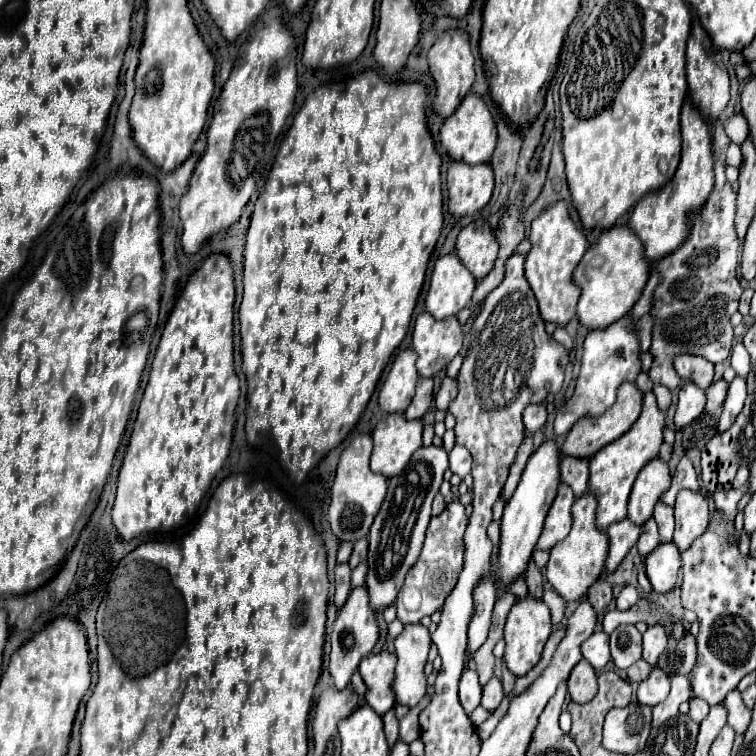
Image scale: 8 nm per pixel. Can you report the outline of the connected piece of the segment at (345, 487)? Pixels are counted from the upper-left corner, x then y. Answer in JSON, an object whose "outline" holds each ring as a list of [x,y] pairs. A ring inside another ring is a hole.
{"outline":[[[361,434],[351,440],[349,448],[341,452],[335,482],[331,486],[331,504],[329,504],[329,524],[333,534],[343,542],[355,542],[367,536],[383,500],[387,494],[387,478],[383,474],[371,472],[369,456],[373,450],[373,440],[369,434]]]}

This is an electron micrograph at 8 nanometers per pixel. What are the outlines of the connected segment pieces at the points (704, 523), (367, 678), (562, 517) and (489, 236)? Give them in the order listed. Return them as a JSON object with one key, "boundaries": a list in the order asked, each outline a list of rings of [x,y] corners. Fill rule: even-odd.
{"boundaries":[[[[681,490],[675,502],[675,534],[673,542],[683,552],[709,526],[707,500],[699,492]]],[[[387,650],[379,654],[371,654],[363,658],[359,664],[361,678],[367,686],[365,700],[379,716],[383,716],[395,702],[395,692],[393,692],[395,664],[397,664],[397,656]]],[[[561,484],[557,498],[545,518],[545,526],[543,526],[543,532],[537,542],[539,550],[551,550],[559,540],[563,540],[567,536],[571,522],[573,522],[573,516],[571,516],[573,500],[575,500],[573,490],[567,484]]],[[[479,218],[467,224],[457,236],[455,250],[461,262],[467,266],[467,270],[473,272],[477,280],[487,276],[497,258],[497,240],[489,222]]]]}

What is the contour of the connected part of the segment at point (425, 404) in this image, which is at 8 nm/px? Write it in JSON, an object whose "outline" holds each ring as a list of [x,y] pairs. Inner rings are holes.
{"outline":[[[419,378],[417,380],[417,394],[415,394],[415,398],[411,400],[411,404],[407,408],[405,418],[407,420],[423,418],[423,414],[427,412],[431,400],[433,400],[433,380],[431,378]]]}

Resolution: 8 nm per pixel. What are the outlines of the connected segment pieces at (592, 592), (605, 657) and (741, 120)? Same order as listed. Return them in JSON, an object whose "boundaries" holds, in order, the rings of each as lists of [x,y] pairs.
{"boundaries":[[[[603,580],[595,582],[595,584],[589,588],[587,598],[589,598],[589,602],[591,602],[591,606],[593,606],[593,610],[595,610],[597,614],[603,614],[603,612],[613,604],[613,600],[615,600],[611,586],[609,586],[607,582],[603,582]]],[[[593,632],[581,646],[583,658],[595,668],[601,670],[609,662],[609,636],[605,632]]],[[[743,114],[731,116],[731,118],[727,120],[725,130],[727,130],[727,136],[731,138],[733,144],[741,144],[741,142],[747,138],[747,134],[749,134],[749,126],[747,126],[745,116],[743,116]]]]}

